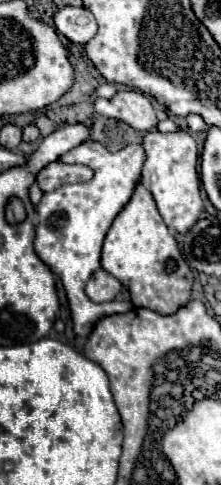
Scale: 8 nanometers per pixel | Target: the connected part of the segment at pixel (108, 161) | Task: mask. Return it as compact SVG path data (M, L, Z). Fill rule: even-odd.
M86 141L74 147L72 151L68 151L66 155L60 155L58 159L62 163L86 163L88 167L94 169L94 177L88 183L62 185L60 189L42 193L42 201L36 207L38 227L36 227L34 249L38 257L52 269L52 273L60 277L66 289L76 335L90 335L90 331L102 317L114 313L126 313L134 307L130 301L92 303L86 297L84 287L90 275L100 267L102 241L112 221L124 209L136 185L142 181L144 157L146 153L142 145L126 145L124 149L112 153L96 141Z

